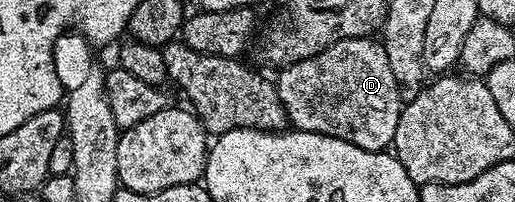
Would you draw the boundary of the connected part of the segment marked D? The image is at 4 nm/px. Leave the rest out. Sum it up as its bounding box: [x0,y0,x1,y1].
[276,36,403,151]

